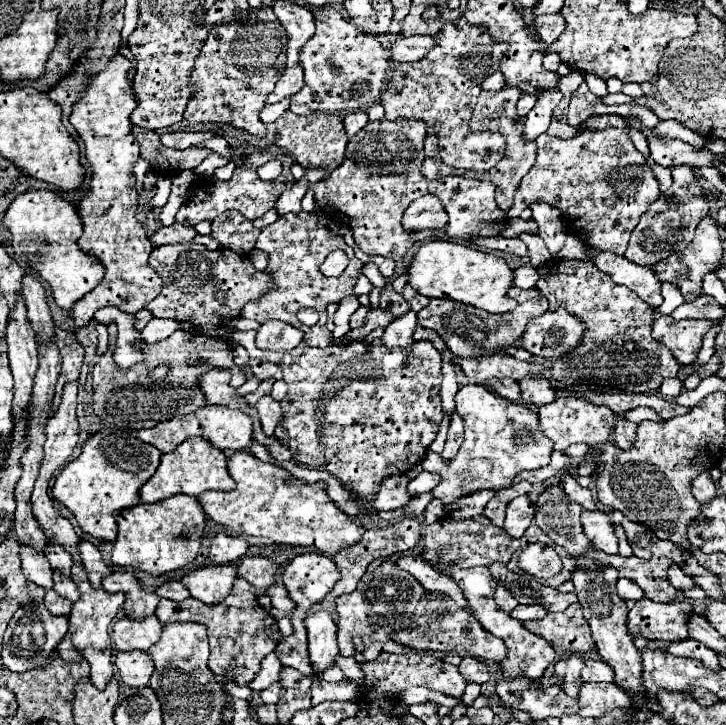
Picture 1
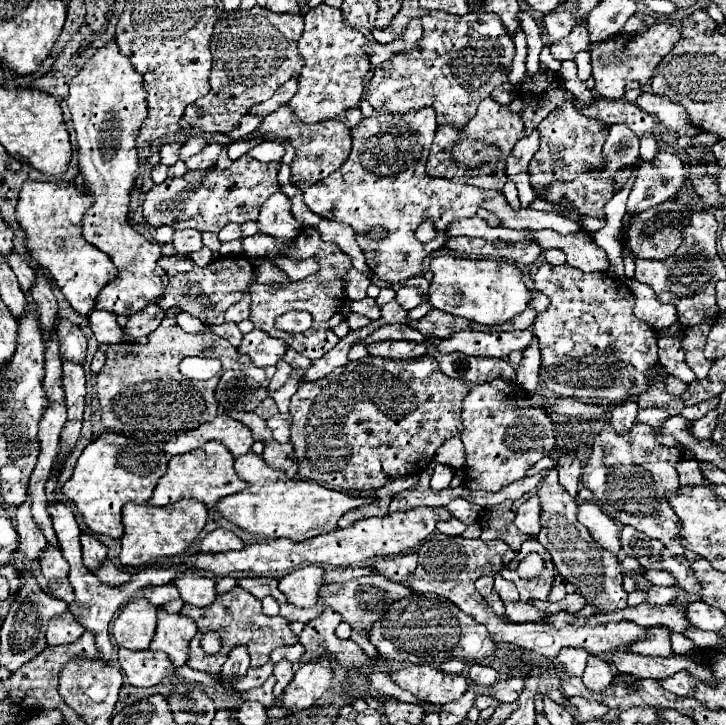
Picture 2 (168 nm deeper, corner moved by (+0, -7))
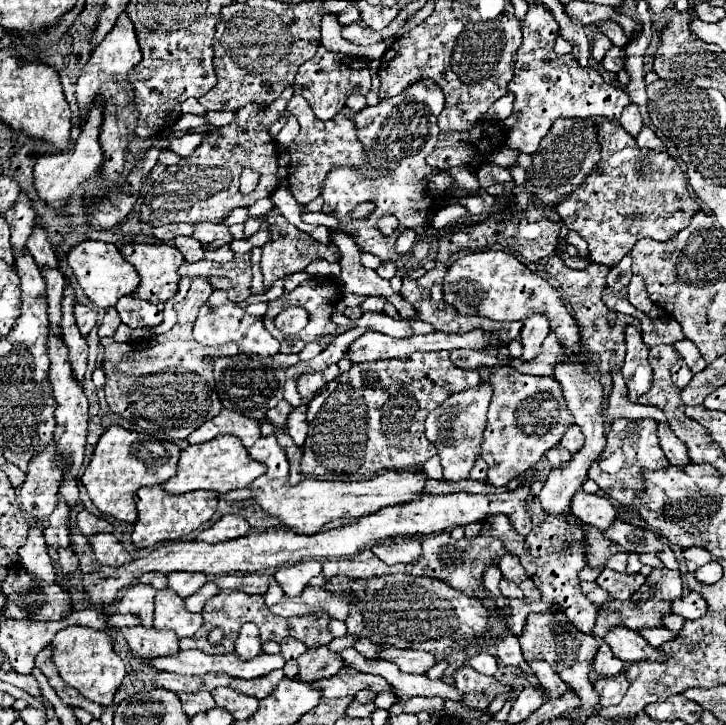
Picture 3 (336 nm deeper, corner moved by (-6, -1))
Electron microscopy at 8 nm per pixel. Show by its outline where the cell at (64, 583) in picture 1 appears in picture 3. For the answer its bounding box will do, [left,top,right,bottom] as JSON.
[44,496,70,548]

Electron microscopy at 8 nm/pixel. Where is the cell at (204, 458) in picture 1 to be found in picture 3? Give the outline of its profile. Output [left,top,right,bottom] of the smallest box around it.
[164,436,266,494]

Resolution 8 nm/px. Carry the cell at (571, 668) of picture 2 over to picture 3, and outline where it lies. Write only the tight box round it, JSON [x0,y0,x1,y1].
[480,482,598,634]

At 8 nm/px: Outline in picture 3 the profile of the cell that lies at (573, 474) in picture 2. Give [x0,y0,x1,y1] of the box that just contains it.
[560,424,584,454]

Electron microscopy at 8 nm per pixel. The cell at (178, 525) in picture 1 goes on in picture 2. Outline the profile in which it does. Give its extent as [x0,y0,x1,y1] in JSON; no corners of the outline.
[122,500,206,566]

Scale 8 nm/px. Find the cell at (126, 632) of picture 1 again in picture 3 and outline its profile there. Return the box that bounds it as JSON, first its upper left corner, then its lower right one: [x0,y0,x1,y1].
[116,584,156,628]

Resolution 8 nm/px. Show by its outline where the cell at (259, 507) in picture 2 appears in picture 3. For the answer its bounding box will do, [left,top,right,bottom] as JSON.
[248,436,428,534]

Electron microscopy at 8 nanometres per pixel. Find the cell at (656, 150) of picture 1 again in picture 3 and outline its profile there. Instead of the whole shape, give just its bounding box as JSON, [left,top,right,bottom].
[506,2,630,154]

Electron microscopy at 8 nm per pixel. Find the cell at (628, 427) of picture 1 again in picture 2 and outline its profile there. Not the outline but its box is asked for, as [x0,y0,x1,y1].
[610,396,638,434]

